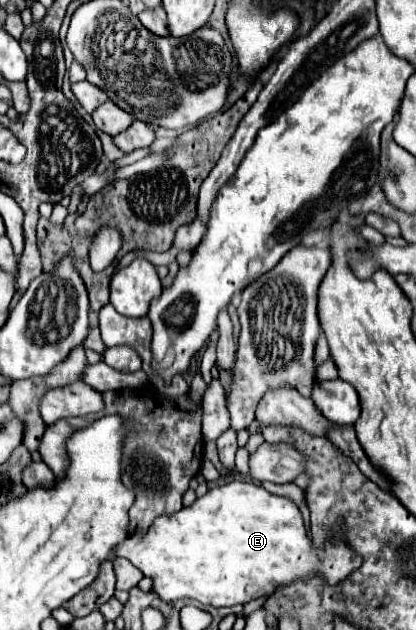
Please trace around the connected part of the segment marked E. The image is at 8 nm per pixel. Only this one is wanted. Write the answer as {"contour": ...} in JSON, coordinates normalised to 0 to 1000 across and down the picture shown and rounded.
{"contour":[[[591,762],[514,771],[490,787],[471,790],[462,803],[442,803],[418,816],[375,822],[351,848],[317,848],[303,860],[293,860],[279,883],[313,889],[351,917],[365,917],[365,940],[375,940],[394,956],[462,949],[490,962],[519,965],[591,959],[611,949],[649,946],[668,930],[697,927],[716,917],[736,921],[750,911],[774,911],[788,927],[813,927],[870,895],[822,857],[798,857],[774,873],[755,870],[712,800]]]}

